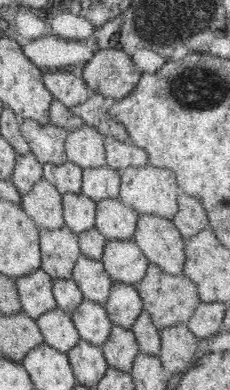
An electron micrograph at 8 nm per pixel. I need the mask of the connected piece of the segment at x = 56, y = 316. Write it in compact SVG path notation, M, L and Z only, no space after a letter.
M57 307L41 314L36 319L36 323L41 329L44 342L49 343L61 353L69 353L72 350L71 348L81 339L71 316Z

